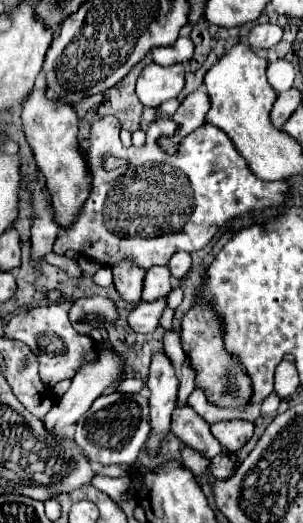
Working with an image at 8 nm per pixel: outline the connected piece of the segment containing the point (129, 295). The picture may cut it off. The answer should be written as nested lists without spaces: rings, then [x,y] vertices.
[[[120,262],[120,264],[112,266],[112,272],[114,272],[114,286],[116,286],[120,298],[130,304],[140,302],[146,272],[130,262]]]

